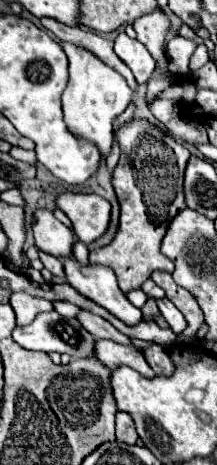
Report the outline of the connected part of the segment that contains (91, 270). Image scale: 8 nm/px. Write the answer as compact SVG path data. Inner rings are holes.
M66 258L64 270L66 280L72 288L76 288L80 294L106 308L124 324L134 326L142 320L142 310L126 298L126 294L118 286L116 274L108 266L82 266L76 258Z

